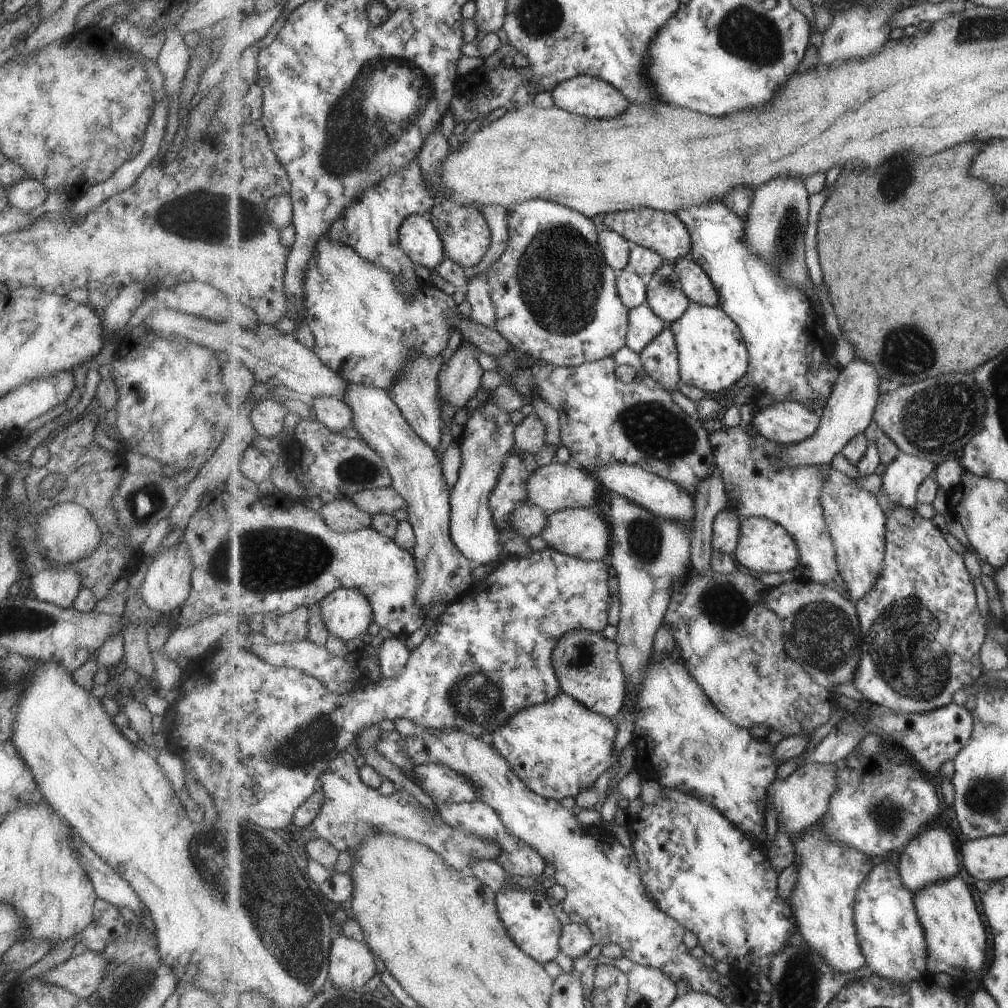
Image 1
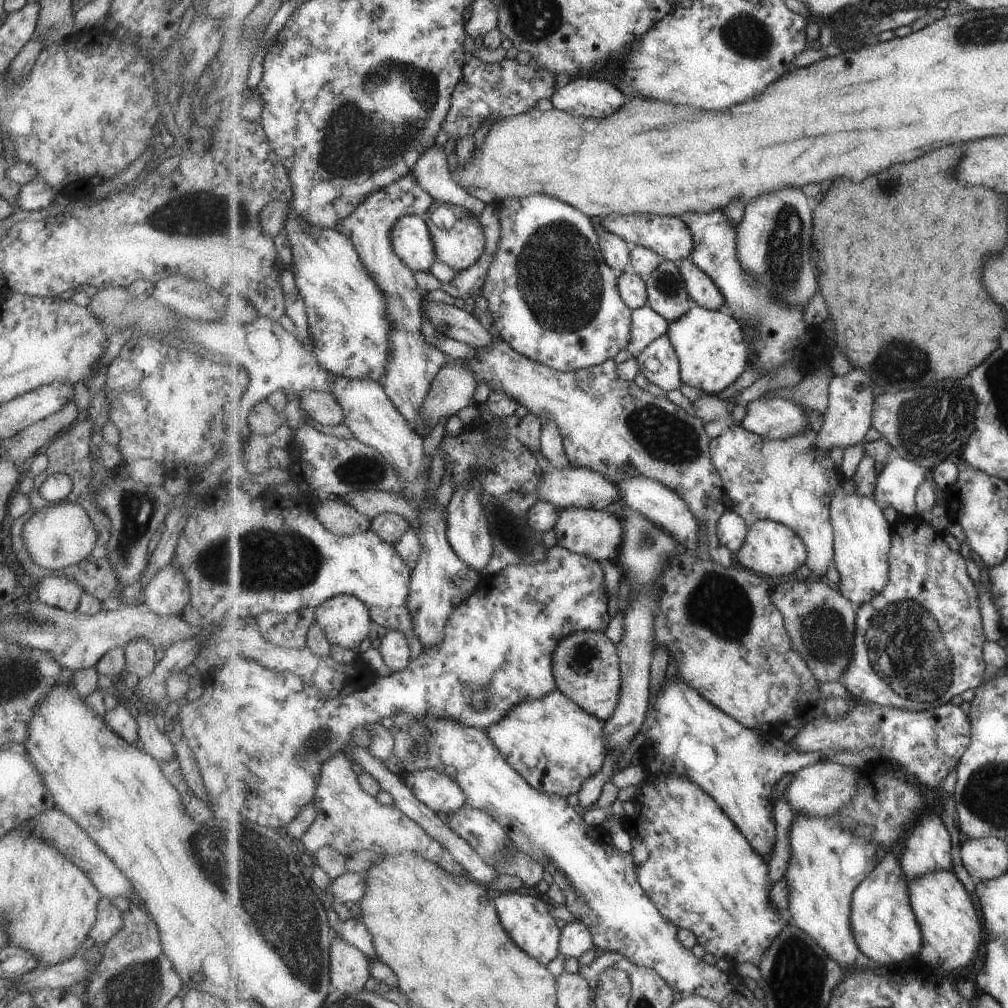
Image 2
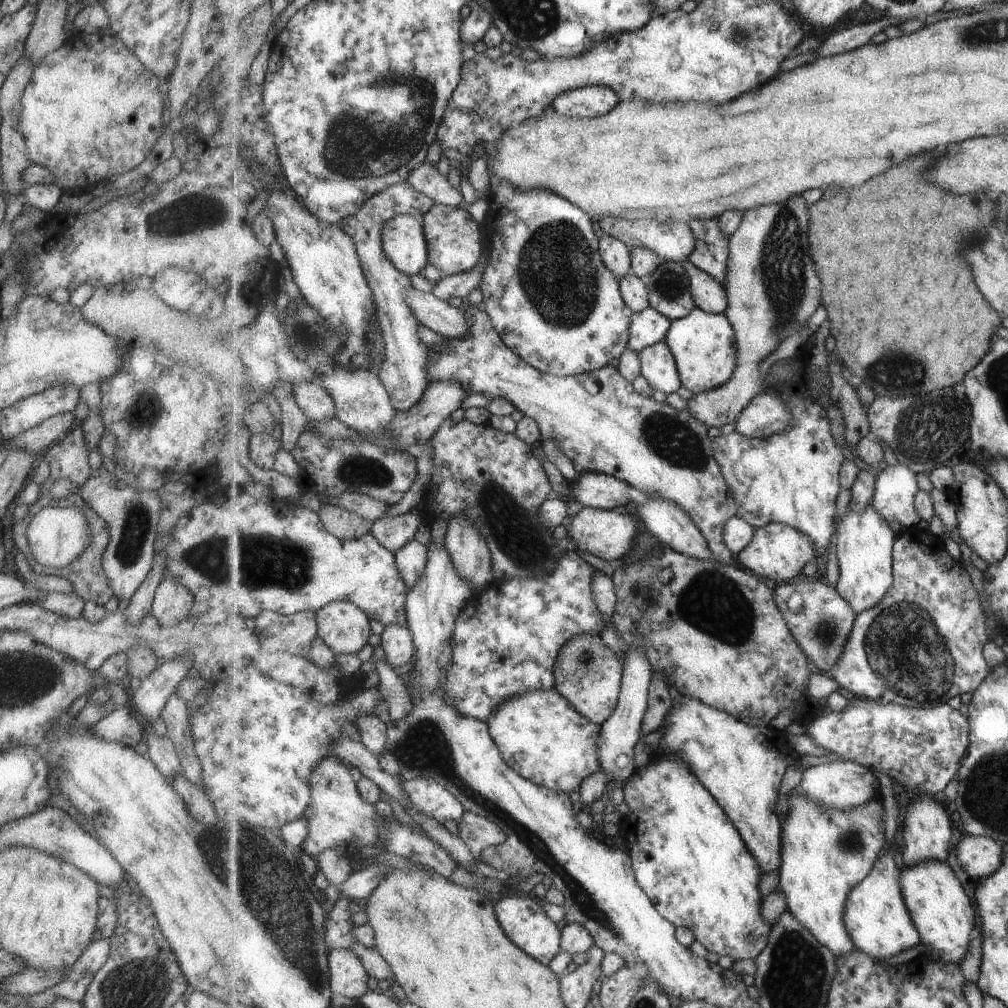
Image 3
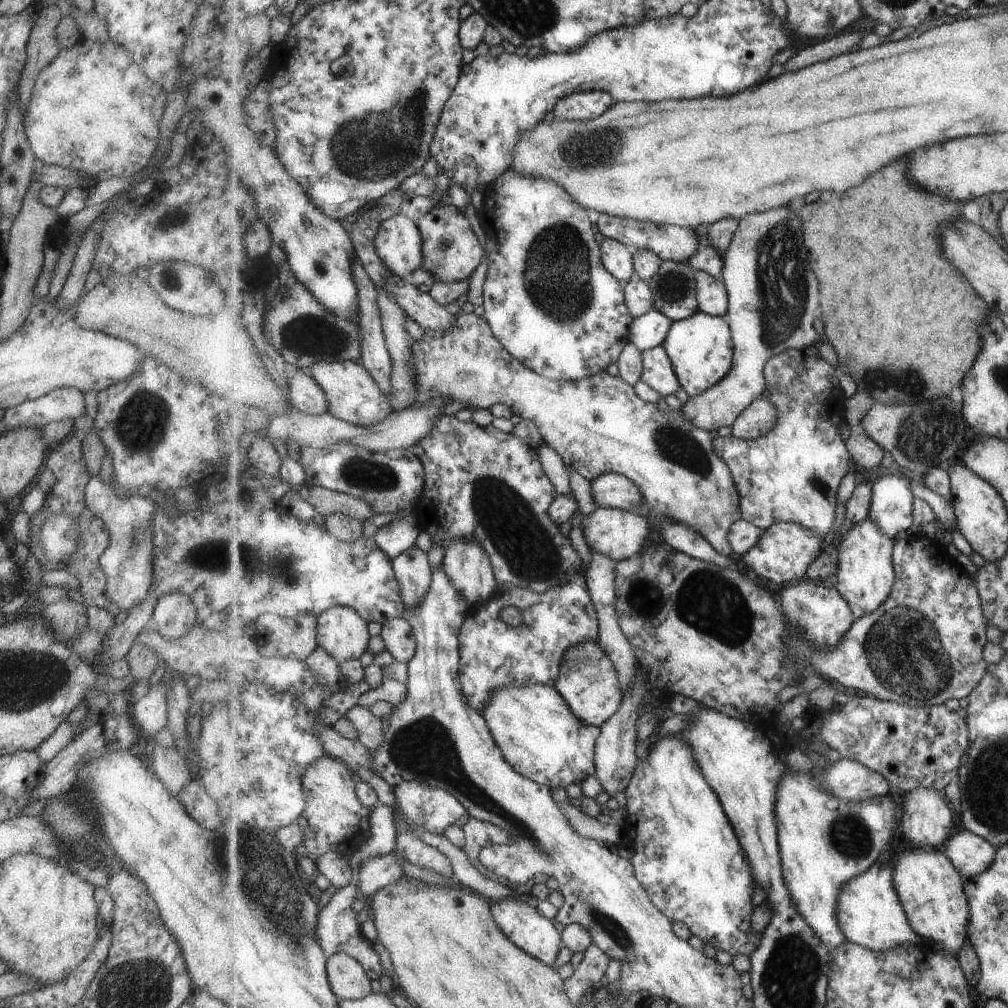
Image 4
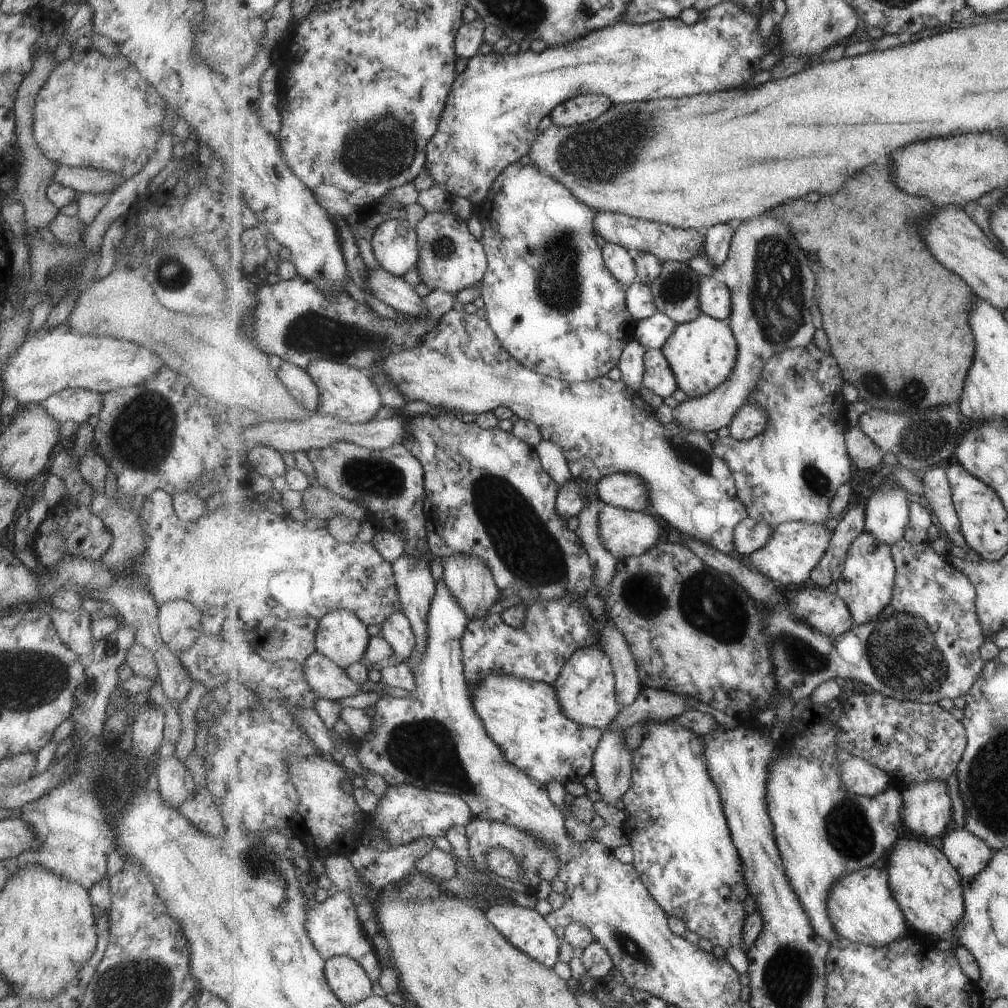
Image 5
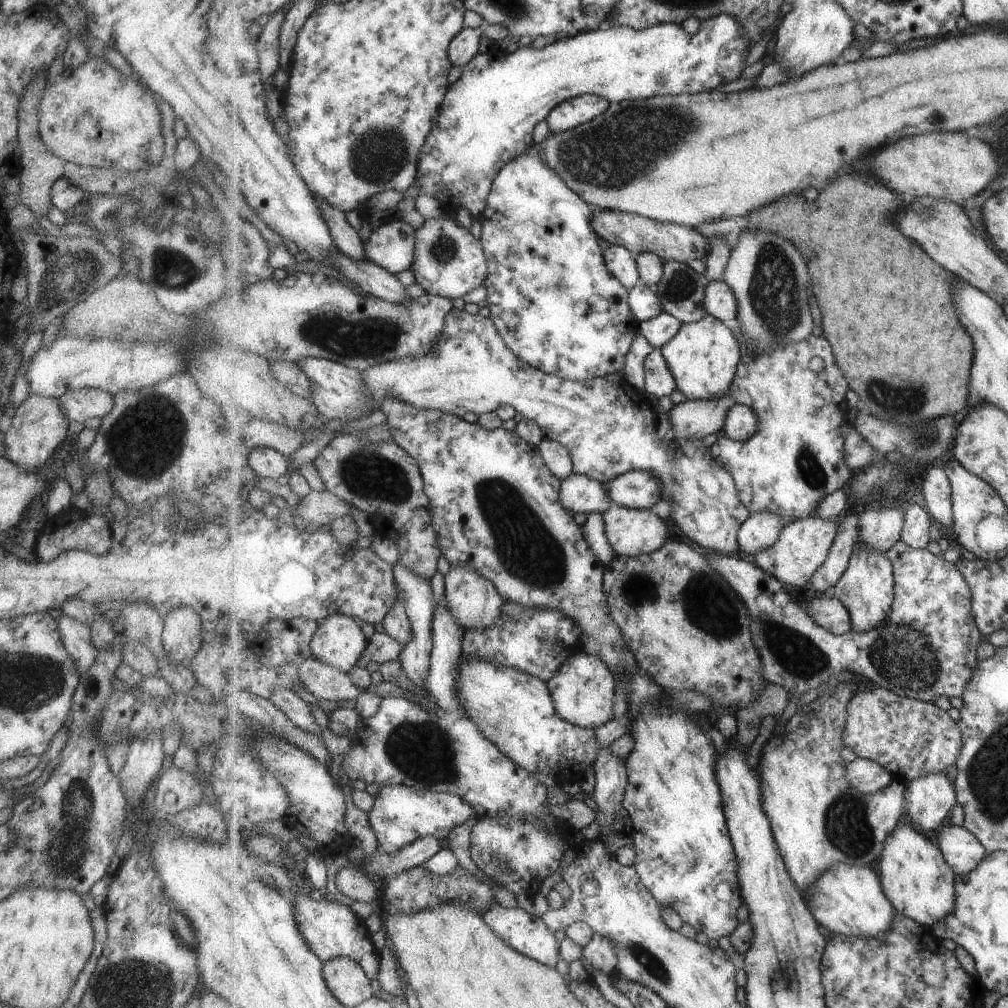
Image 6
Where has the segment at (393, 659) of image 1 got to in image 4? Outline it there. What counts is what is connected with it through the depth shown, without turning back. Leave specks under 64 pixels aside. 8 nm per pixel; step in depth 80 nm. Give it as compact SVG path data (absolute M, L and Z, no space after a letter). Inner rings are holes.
M408 617L393 618L383 625L381 634L385 648L399 663L409 663L416 654L416 636L409 624Z

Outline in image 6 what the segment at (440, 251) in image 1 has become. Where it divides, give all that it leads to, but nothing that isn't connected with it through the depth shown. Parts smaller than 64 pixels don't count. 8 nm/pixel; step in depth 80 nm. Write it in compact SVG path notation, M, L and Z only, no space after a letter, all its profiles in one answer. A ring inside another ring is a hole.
M401 219L378 224L364 241L366 258L394 275L411 269L416 261L416 231Z

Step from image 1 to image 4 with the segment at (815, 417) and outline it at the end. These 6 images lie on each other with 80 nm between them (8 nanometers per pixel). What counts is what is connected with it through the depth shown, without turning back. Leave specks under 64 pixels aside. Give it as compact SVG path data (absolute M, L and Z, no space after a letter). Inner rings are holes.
M757 398L734 423L732 435L747 440L760 438L775 428L780 416L769 398Z

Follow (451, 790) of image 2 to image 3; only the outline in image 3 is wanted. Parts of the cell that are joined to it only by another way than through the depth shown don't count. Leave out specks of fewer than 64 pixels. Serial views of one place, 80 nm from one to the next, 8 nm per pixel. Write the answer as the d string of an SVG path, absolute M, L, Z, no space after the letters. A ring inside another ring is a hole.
M419 777L403 781L403 786L412 803L440 823L459 822L466 813L461 799L436 780Z

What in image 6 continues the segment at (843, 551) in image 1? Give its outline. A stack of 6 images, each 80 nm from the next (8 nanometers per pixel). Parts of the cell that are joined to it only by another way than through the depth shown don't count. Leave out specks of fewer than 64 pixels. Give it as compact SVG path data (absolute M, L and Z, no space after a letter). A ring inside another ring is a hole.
M857 545L849 566L841 580L834 586L839 597L852 614L852 630L866 633L879 626L887 617L892 617L896 600L894 566L886 553L871 551L866 545Z

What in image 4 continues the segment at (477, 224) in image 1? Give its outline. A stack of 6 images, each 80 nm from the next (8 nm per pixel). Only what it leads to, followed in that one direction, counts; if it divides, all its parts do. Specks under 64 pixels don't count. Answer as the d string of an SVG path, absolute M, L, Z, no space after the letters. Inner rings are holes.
M450 204L436 205L425 217L417 217L421 235L424 236L422 268L429 270L436 280L455 283L469 280L477 266L486 260L486 250L483 250L479 238L471 228L469 218L463 211Z

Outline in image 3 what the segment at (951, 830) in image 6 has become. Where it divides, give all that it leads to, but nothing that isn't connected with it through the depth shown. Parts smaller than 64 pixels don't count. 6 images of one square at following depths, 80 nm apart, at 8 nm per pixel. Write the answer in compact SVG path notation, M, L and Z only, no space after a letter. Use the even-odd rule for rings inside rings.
M964 833L955 844L959 865L975 883L1004 864L1004 843L994 838Z

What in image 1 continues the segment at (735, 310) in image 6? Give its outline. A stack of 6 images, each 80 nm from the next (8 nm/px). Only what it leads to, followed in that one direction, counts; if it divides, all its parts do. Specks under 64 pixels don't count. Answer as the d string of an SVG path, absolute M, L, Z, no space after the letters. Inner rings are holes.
M687 256L675 262L674 268L680 274L684 291L692 302L720 306L720 296L714 282L697 261Z

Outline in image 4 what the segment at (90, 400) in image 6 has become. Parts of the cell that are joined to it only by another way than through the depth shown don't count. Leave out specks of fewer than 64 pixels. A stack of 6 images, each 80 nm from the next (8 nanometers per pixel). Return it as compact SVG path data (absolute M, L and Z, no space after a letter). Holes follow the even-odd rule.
M62 387L34 400L6 407L1 423L5 430L15 430L19 426L41 427L63 418L74 420L81 414L86 414L83 393L72 387Z

